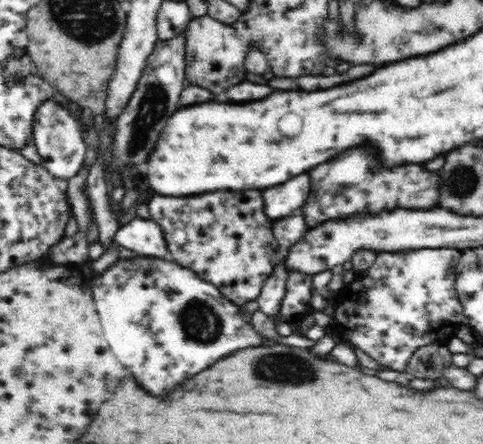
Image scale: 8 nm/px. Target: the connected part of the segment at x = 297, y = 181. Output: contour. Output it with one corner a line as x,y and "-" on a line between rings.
308,174
294,176
276,188
268,188
262,196
266,216
272,220
289,217
299,212
303,204
306,204
306,196
310,196
310,176

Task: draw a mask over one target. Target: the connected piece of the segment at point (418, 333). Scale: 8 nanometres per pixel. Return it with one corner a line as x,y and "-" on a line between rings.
445,248
377,253
374,264
366,271
366,276
356,273
356,280
333,297
336,299
338,308
332,314
330,330
340,336
346,336
340,340
346,340
355,348
364,351
382,366
397,372
405,370
410,357
420,346
426,346
432,342
447,346
448,340
454,338
460,326
465,323
462,305
455,289
456,266
460,257
461,250

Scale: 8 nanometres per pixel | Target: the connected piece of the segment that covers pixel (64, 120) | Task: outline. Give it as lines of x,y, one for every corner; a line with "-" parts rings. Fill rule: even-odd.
46,100
37,108
33,122
34,146
41,159
41,165
54,179
66,184
72,176
76,176
85,160
86,143
82,139
78,119
74,118
62,104

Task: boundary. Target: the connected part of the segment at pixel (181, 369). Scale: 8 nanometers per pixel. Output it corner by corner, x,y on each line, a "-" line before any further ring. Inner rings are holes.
136,255
130,259
118,258
100,276
90,278
91,292
99,314
105,339
110,350
118,357
125,368
128,368
138,384
154,396
170,392
178,380
188,380
190,376
210,368
224,356
233,355
236,351
256,347
262,344
250,323
242,319
241,306
226,299
221,289
209,281
200,280
192,270
178,266
174,260

